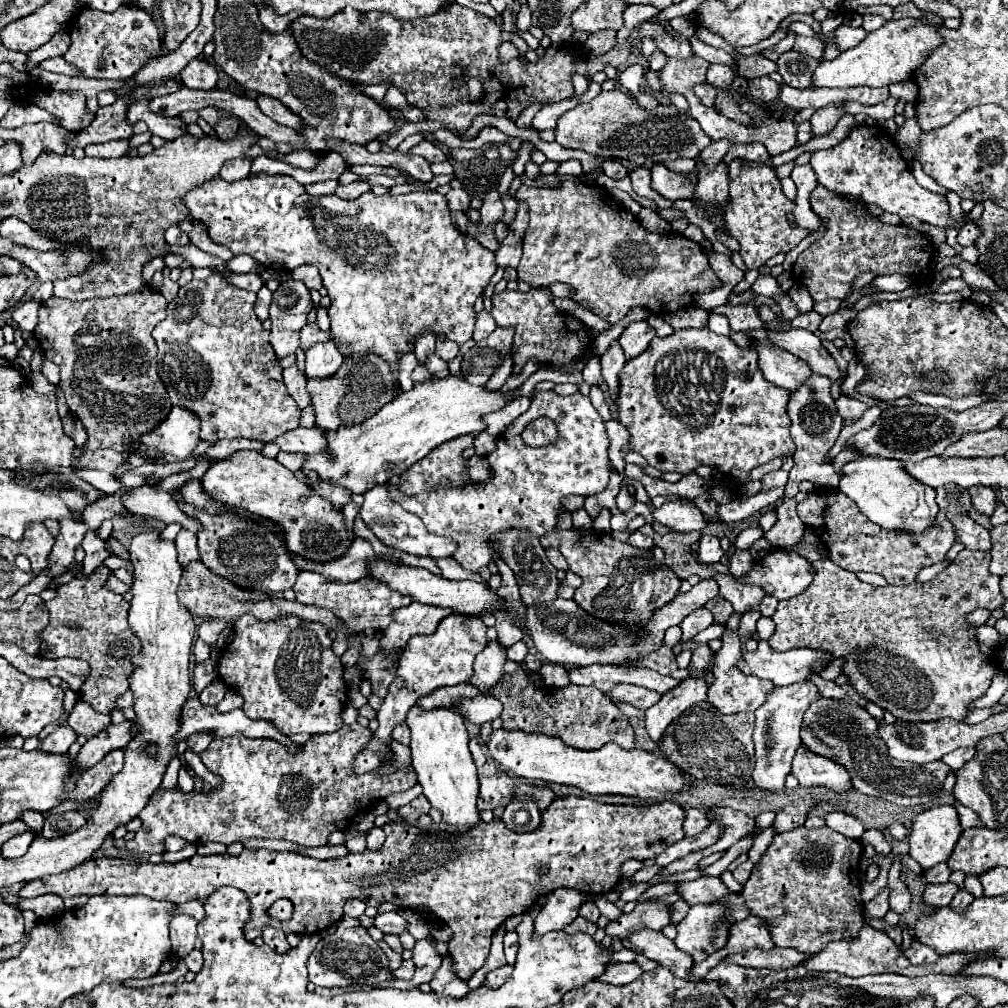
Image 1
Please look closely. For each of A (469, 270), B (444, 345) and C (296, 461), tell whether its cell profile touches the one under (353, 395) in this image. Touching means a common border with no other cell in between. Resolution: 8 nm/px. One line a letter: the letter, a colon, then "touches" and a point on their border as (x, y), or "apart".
A: touches (382, 360)
B: apart
C: apart

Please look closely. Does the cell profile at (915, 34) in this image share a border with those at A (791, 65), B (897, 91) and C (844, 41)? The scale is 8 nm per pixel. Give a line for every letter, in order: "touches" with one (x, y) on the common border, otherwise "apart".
A: touches (813, 74)
B: touches (899, 81)
C: touches (855, 45)

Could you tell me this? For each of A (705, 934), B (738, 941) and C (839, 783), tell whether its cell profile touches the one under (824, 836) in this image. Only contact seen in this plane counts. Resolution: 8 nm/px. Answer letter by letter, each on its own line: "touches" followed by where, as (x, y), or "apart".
A: touches (745, 903)
B: touches (768, 927)
C: apart

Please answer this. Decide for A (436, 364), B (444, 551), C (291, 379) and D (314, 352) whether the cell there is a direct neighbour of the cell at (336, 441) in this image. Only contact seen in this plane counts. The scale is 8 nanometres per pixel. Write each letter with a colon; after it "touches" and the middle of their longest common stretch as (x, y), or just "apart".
A: touches (438, 375)
B: touches (373, 486)
C: apart
D: apart

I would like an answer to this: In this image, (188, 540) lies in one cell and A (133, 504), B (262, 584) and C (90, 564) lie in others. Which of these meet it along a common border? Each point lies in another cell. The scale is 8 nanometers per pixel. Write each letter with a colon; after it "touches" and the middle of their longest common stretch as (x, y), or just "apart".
A: touches (189, 529)
B: touches (197, 546)
C: apart

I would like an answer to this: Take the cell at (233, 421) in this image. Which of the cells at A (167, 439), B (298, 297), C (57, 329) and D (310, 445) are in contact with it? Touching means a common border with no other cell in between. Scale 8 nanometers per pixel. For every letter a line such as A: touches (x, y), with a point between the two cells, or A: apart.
A: touches (194, 414)
B: touches (271, 346)
C: touches (156, 356)
D: touches (285, 432)

